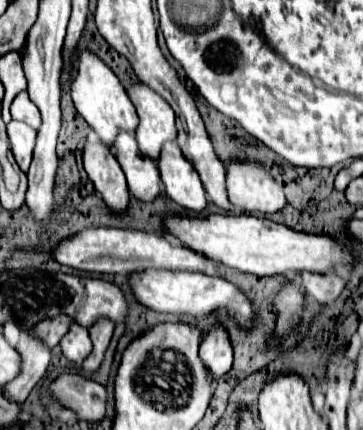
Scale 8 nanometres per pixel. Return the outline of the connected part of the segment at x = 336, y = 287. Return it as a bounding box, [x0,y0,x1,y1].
[303,271,345,303]

